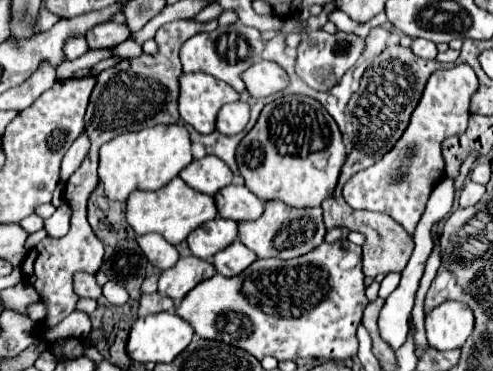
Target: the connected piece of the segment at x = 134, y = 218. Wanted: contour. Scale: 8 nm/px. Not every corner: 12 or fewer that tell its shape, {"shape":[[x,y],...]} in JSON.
{"shape":[[181,177],[127,197],[137,235],[179,245],[217,217],[213,197]]}

